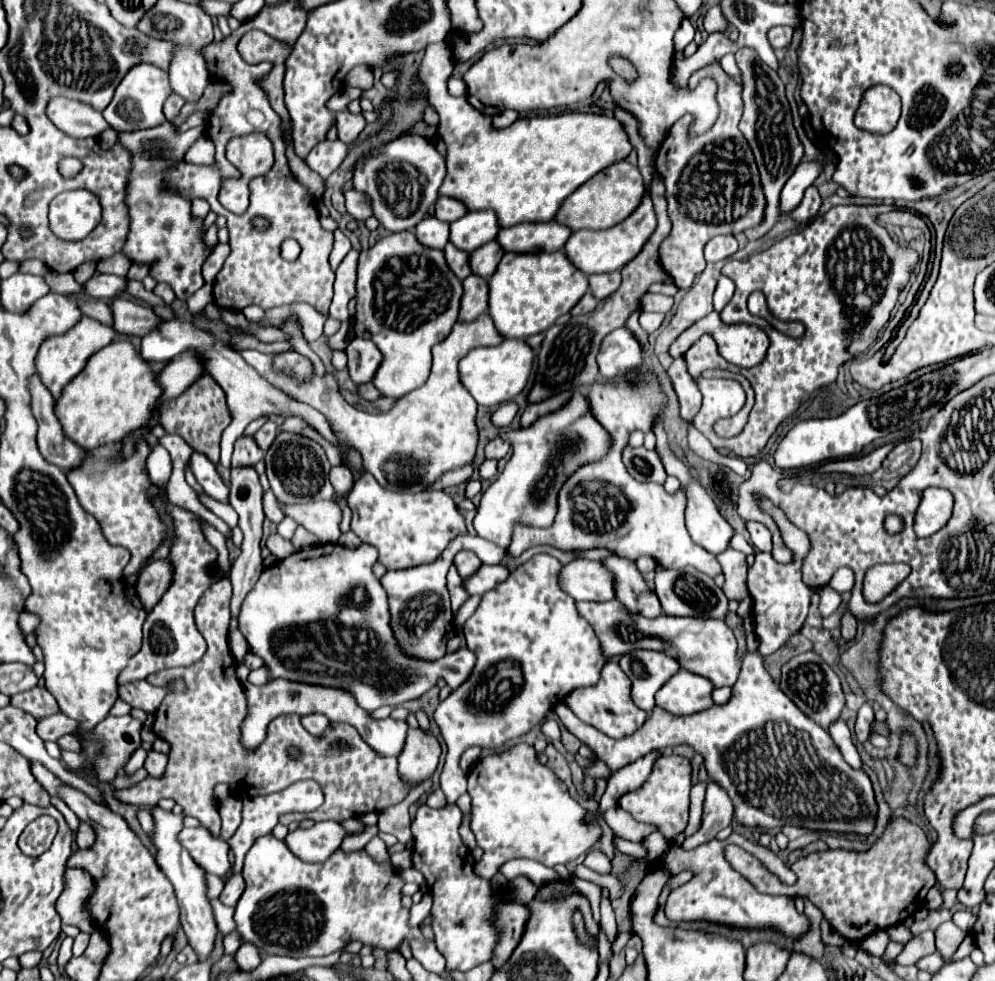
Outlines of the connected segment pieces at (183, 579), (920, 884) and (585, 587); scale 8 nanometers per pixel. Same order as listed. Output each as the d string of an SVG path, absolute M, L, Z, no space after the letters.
M169 503L169 515L173 517L173 531L177 535L171 541L171 553L169 553L169 559L175 569L175 581L173 587L167 591L167 595L153 607L153 611L149 611L147 621L143 625L143 647L139 649L139 653L135 653L129 659L129 665L121 671L117 681L119 685L147 679L147 675L161 669L195 663L205 653L205 639L201 639L201 633L195 627L193 609L199 597L209 587L209 583L215 583L219 579L215 575L217 551L205 541L199 527L199 517L195 513Z
M891 817L889 827L865 853L845 849L825 849L809 853L793 863L797 883L779 889L779 895L801 895L817 905L833 929L847 941L863 941L875 929L901 923L901 911L913 903L923 903L927 891L937 885L929 867L925 867L925 851L929 841L917 823L903 817Z
M577 559L561 571L561 587L575 601L611 601L615 599L615 585L615 575L601 561Z

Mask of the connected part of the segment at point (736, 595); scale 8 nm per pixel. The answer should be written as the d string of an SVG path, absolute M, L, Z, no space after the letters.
M725 549L723 553L717 555L717 561L723 567L723 575L725 575L725 587L723 593L729 601L743 601L745 597L749 597L747 593L747 561L745 561L745 553L735 551L735 549Z

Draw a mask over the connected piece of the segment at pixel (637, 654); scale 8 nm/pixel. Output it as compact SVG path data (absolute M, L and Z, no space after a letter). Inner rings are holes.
M635 649L633 653L625 653L619 659L619 665L633 681L633 701L645 711L651 711L655 707L655 693L679 671L679 663L673 657L663 651L647 649ZM635 661L643 665L645 673L639 675L633 671Z

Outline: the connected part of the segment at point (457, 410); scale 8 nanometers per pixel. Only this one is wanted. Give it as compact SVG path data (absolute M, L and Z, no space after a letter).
M479 315L477 319L467 323L457 321L449 337L433 347L433 367L429 379L415 391L401 397L391 411L379 415L363 413L351 407L341 397L335 375L325 375L323 379L315 375L309 383L299 385L291 377L273 371L275 355L265 355L257 349L245 349L241 351L241 357L259 375L265 375L265 379L269 379L275 387L283 389L293 399L321 411L327 417L333 433L337 435L341 449L355 449L361 455L361 469L365 473L371 473L381 487L399 493L419 493L443 473L473 461L477 447L477 403L463 387L457 363L471 349L481 345L499 345L503 339L505 337L499 335L489 315Z

